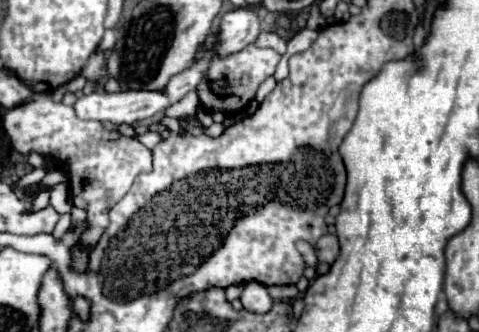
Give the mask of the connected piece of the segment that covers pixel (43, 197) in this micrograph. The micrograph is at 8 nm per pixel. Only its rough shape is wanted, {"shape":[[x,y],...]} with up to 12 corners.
{"shape":[[49,188],[40,190],[32,199],[29,212],[44,209],[50,203]]}

